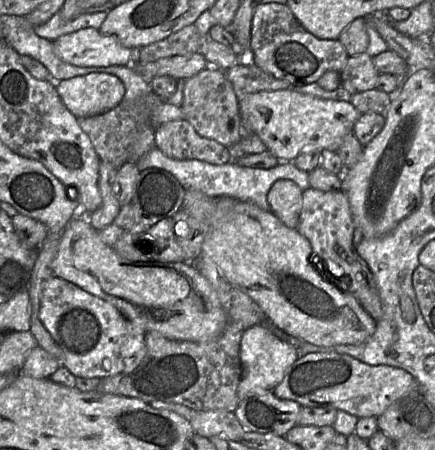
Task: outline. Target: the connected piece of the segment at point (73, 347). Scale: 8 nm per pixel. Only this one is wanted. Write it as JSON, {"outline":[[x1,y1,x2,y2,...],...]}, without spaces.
{"outline":[[52,276,44,283,39,319,62,354,61,365,80,378,106,378,128,372,145,353,145,332,133,325,112,304,84,291,75,284]]}

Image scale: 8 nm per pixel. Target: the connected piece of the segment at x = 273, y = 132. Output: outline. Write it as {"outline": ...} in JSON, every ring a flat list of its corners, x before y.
{"outline":[[295,89,261,91,246,94,239,99,240,115,243,129,257,135,267,150,280,161,291,161,303,151,325,149,338,151,343,138,352,133,355,122,361,113,350,102,323,99,303,94]]}

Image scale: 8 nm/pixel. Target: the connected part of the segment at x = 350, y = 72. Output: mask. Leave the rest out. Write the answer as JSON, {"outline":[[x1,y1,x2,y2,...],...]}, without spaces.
{"outline":[[366,52,351,56,340,72,341,87,351,95,376,88,379,73]]}

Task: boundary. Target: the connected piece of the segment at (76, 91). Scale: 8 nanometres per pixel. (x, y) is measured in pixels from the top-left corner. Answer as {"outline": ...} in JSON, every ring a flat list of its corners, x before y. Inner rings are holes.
{"outline":[[91,73,55,83,65,107,78,119,103,114,118,106,125,86,116,76]]}

